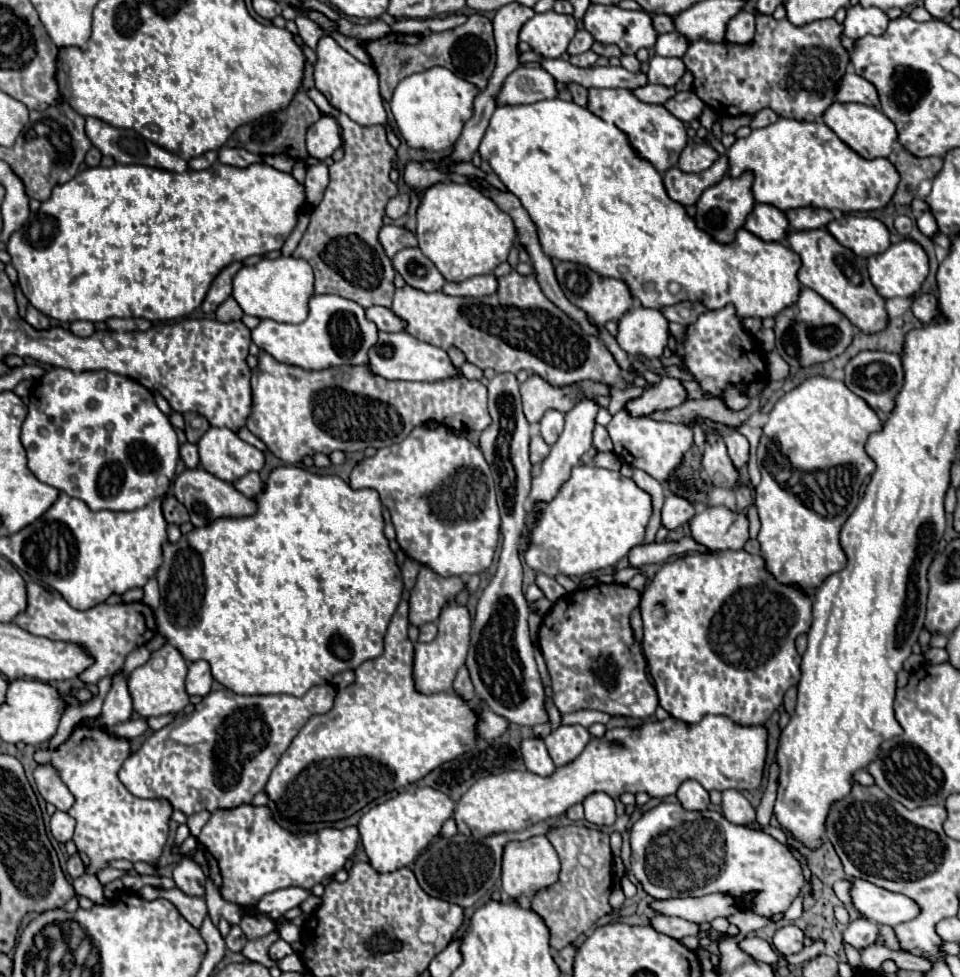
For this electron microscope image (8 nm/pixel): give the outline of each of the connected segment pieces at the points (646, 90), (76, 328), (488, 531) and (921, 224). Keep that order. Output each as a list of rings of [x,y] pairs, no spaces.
[[[647,84],[647,86],[639,86],[639,90],[631,90],[631,94],[635,94],[641,102],[647,102],[647,104],[663,104],[665,100],[675,96],[675,88]]]
[[[73,322],[69,326],[69,330],[79,338],[87,338],[87,336],[91,336],[95,332],[95,326],[91,322]]]
[[[419,426],[403,442],[379,448],[375,456],[365,458],[359,466],[353,468],[349,476],[349,486],[353,490],[373,488],[379,492],[383,506],[391,512],[401,550],[415,562],[431,568],[435,574],[439,576],[481,574],[491,566],[499,542],[501,524],[491,468],[487,466],[483,452],[473,442],[451,436],[445,426],[435,426],[429,430]]]
[[[925,210],[915,222],[917,222],[917,228],[919,228],[925,236],[933,236],[933,234],[937,232],[937,222],[935,222],[935,218],[933,218],[933,214],[931,214],[929,210]]]

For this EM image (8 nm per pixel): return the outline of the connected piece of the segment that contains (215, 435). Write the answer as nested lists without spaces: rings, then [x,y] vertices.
[[[209,428],[199,440],[199,456],[201,466],[209,474],[229,484],[237,482],[251,470],[261,472],[261,468],[265,466],[263,452],[243,442],[229,428]]]

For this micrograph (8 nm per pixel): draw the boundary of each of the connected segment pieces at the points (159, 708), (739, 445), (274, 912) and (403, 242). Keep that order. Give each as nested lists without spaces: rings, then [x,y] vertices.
[[[165,644],[163,648],[151,652],[149,662],[139,666],[129,678],[129,692],[133,698],[135,710],[143,718],[181,712],[189,704],[189,696],[185,692],[185,676],[187,676],[187,662],[177,648],[173,648],[171,644]]]
[[[731,432],[725,436],[725,444],[727,444],[727,452],[729,452],[729,458],[733,460],[733,464],[737,468],[745,466],[747,460],[749,460],[749,440],[739,434],[739,432]]]
[[[283,888],[283,890],[277,890],[277,892],[265,894],[257,902],[255,912],[265,914],[265,916],[269,916],[273,920],[279,920],[289,908],[299,906],[307,896],[309,896],[309,892],[303,890],[303,888]]]
[[[383,226],[379,232],[379,242],[389,258],[393,258],[399,250],[407,246],[417,246],[417,238],[413,232],[397,226]]]

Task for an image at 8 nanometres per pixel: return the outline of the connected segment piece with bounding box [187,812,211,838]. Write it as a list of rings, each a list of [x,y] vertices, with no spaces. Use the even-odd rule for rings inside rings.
[[[197,812],[197,814],[193,814],[189,820],[187,820],[187,826],[189,826],[189,830],[191,830],[191,836],[199,836],[199,832],[201,832],[201,828],[205,826],[205,822],[209,820],[209,812]]]

